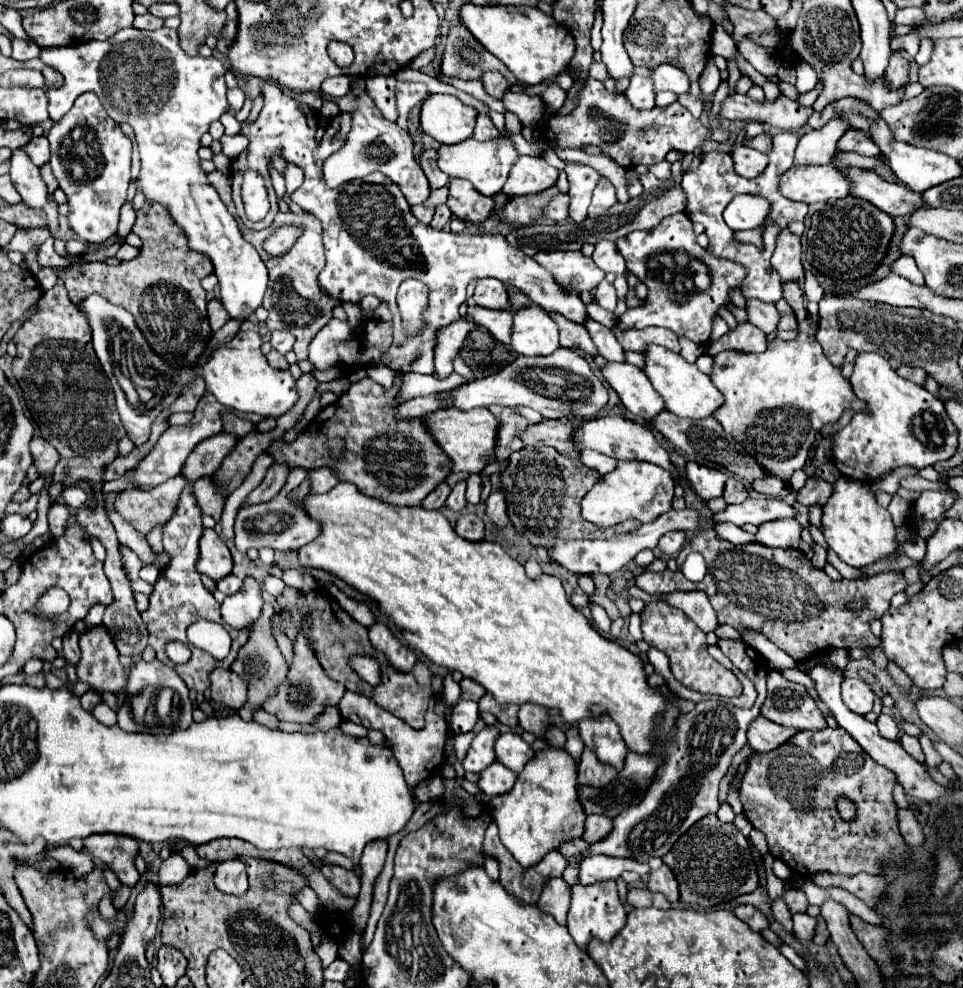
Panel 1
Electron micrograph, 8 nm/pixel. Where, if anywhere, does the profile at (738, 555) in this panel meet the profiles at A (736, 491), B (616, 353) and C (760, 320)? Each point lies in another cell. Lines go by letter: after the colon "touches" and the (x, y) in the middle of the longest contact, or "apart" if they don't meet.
A: apart
B: apart
C: apart

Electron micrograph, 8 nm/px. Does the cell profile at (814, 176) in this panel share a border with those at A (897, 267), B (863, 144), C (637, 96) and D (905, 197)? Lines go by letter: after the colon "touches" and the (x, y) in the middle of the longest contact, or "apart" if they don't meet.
A: apart
B: apart
C: apart
D: touches (849, 179)

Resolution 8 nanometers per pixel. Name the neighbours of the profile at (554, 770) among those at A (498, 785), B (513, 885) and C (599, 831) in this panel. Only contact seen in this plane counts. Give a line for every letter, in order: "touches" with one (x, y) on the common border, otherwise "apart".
A: touches (510, 790)
B: touches (513, 855)
C: touches (584, 826)

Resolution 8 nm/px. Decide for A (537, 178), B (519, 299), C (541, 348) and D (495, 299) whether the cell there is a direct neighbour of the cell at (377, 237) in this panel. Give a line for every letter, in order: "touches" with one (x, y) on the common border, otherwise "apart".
A: apart
B: touches (521, 291)
C: touches (541, 307)
D: touches (493, 278)

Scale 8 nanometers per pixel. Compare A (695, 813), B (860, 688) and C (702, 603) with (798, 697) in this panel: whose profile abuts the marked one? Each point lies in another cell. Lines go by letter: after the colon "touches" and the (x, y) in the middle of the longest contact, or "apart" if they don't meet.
A: touches (766, 692)
B: apart
C: apart

